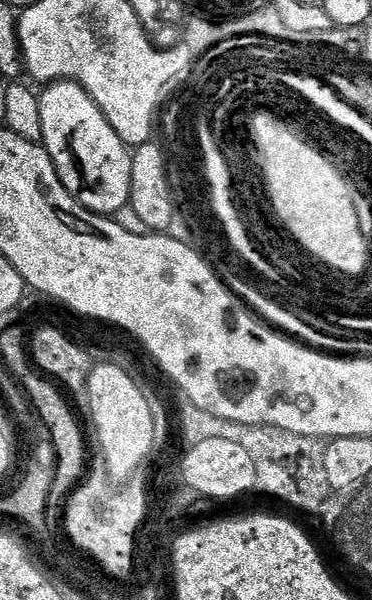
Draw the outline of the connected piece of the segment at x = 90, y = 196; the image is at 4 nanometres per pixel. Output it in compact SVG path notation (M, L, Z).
M58 80L50 83L46 92L40 93L41 113L43 114L43 134L41 144L53 164L65 189L87 210L101 216L112 217L122 207L128 205L131 194L131 166L133 158L130 149L119 138L117 131L107 122L103 110L89 97L87 90L74 80Z

